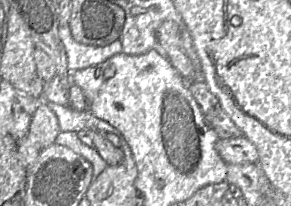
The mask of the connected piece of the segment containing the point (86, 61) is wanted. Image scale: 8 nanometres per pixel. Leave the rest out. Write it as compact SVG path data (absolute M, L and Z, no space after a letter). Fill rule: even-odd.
M59 25L58 34L65 48L69 72L99 65L112 56L122 53L120 39L103 47L81 44L72 37L68 25Z

